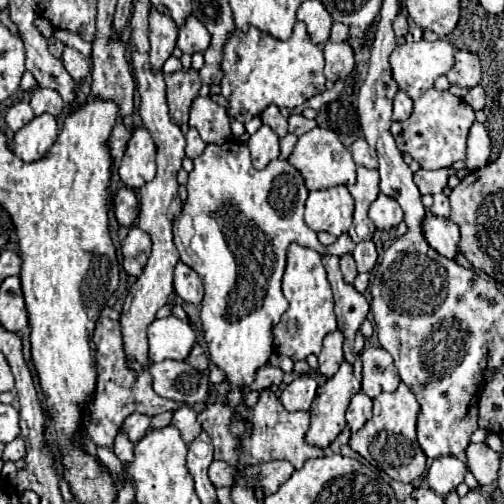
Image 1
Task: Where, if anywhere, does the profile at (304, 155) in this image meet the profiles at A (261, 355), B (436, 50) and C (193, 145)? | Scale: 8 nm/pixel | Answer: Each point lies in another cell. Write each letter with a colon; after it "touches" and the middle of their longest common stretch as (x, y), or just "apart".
A: touches (299, 174)
B: apart
C: apart

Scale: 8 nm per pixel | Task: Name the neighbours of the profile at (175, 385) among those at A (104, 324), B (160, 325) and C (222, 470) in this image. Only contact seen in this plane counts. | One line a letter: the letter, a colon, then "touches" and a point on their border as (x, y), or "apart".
A: touches (159, 394)
B: touches (167, 359)
C: apart

